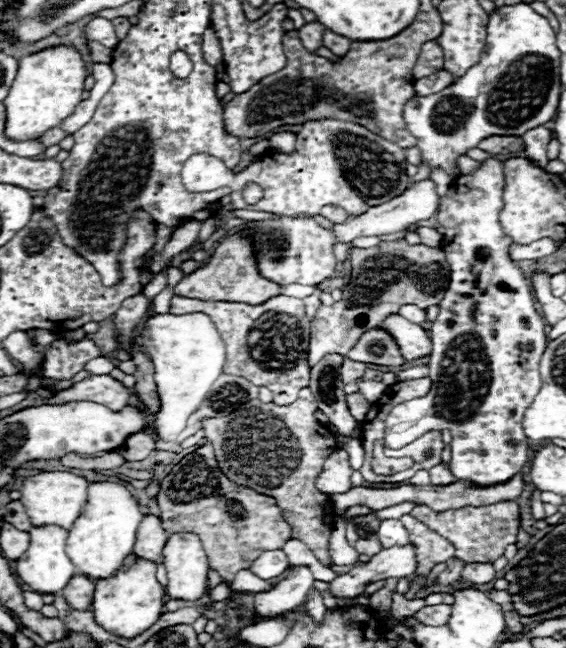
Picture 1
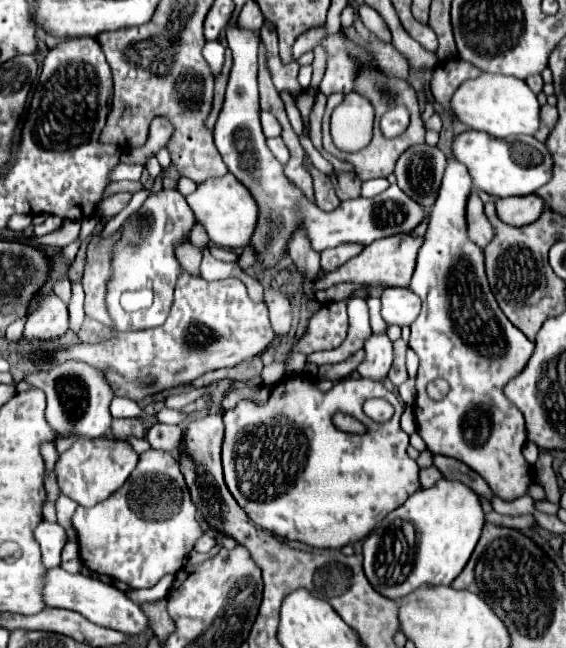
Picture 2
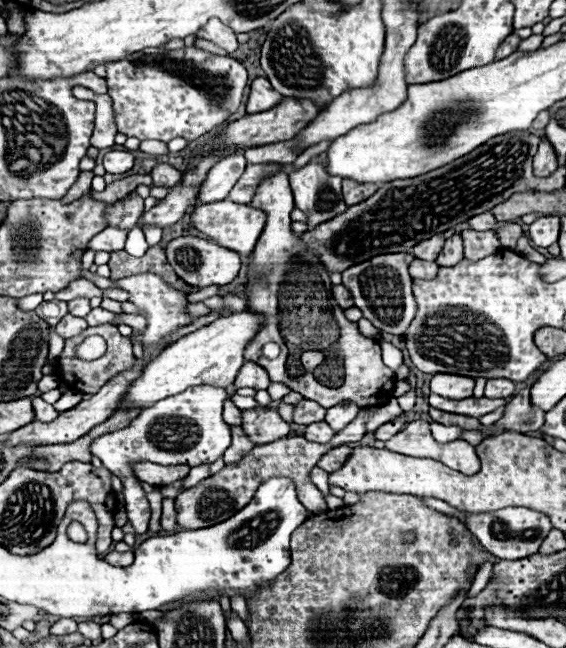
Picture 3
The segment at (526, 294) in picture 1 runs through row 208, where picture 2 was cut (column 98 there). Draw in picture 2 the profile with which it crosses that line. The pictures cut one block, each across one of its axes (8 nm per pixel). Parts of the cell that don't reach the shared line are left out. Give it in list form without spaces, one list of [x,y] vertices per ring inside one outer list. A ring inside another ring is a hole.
[[[94,438],[94,440],[76,440],[74,446],[58,458],[54,472],[62,494],[66,494],[80,506],[94,506],[106,500],[106,496],[110,496],[112,492],[116,492],[126,482],[136,464],[138,454],[132,450],[128,442],[116,438]]]

